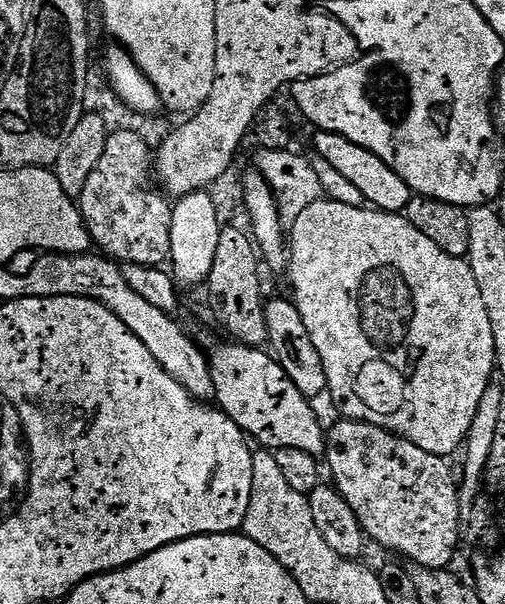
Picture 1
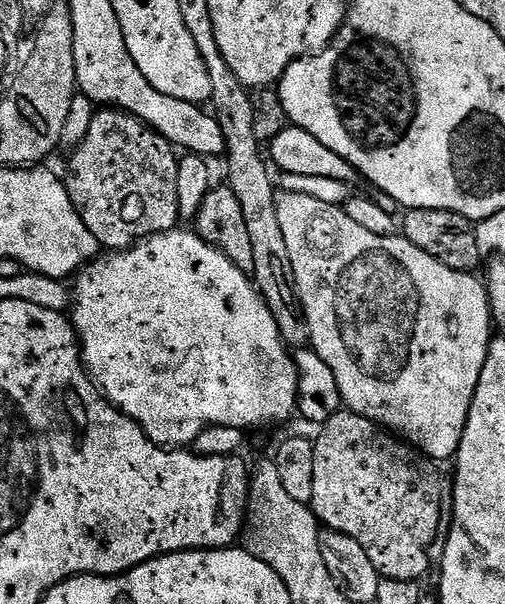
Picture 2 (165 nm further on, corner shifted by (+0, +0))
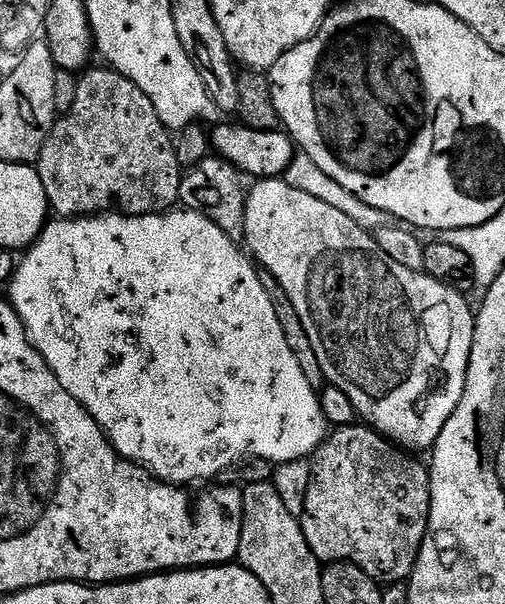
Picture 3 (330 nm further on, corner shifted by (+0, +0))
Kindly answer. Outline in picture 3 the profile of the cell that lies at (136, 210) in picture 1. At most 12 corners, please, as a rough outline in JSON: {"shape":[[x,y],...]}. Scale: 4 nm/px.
{"shape":[[79,77],[38,171],[60,218],[175,209],[182,169],[154,102]]}

